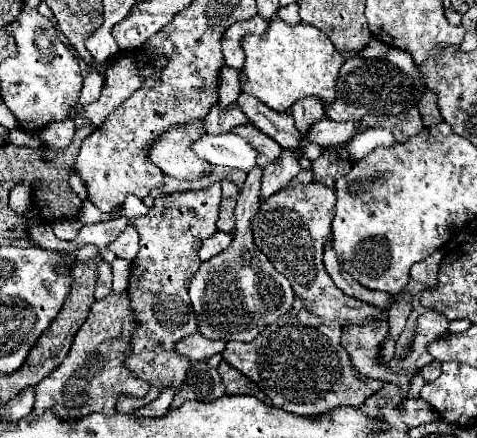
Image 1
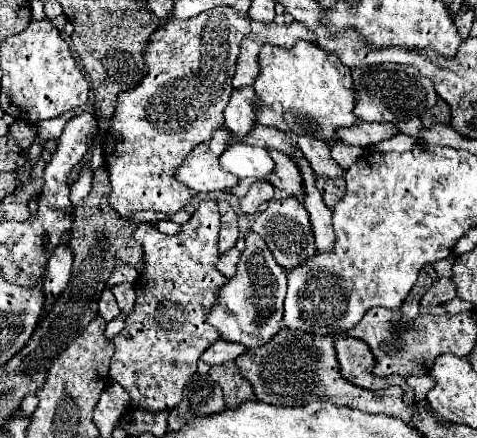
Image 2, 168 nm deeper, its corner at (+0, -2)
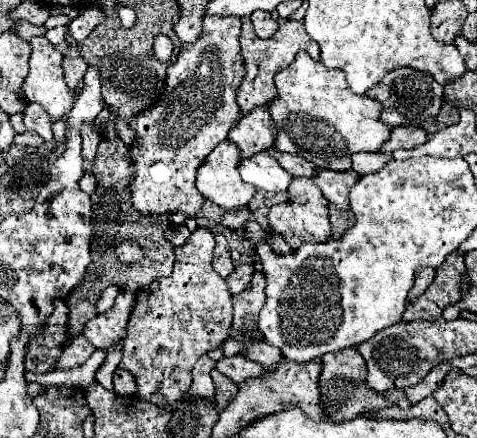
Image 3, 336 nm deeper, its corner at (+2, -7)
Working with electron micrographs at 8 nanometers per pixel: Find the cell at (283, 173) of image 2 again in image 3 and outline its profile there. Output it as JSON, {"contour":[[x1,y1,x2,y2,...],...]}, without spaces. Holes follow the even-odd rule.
{"contour":[[294,178,288,186,288,202,280,202,276,206,270,208,268,214,268,222,270,228,278,234,282,234,290,244,294,244,292,248,300,248,306,242,324,242,330,238,330,222,328,222,328,200,324,198,324,194,320,192,320,188,316,188,316,184,308,178]]}

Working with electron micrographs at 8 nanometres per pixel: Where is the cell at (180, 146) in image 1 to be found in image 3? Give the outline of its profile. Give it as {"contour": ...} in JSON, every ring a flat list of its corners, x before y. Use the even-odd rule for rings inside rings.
{"contour":[[230,140,220,142,196,172,198,192,224,210,244,208,254,196,256,188,240,180,240,174,236,170,238,162,240,152,236,144]]}

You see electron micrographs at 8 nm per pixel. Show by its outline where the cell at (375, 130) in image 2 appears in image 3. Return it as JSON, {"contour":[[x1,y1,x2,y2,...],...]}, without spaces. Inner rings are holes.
{"contour":[[394,126,392,132,390,132,388,142,384,142,380,146,380,152,392,154,398,148,414,148,414,146,424,144,426,140,428,140,428,134,422,128,416,128,416,126]]}

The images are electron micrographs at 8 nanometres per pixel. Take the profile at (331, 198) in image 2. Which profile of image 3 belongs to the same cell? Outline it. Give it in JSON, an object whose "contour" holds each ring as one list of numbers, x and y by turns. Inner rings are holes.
{"contour":[[328,204,328,214,330,214,330,224,332,224,332,236,340,236,348,230,348,224,352,222,352,212,350,210,340,210,334,204]]}

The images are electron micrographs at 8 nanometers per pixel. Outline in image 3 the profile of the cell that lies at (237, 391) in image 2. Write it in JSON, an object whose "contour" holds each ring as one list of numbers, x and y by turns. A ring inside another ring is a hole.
{"contour":[[212,370,210,374,212,374,214,386,216,386,216,396,214,396,216,408,224,410,232,402,232,398,238,394,238,386,236,386,236,382,232,382,228,376,220,374,218,370]]}

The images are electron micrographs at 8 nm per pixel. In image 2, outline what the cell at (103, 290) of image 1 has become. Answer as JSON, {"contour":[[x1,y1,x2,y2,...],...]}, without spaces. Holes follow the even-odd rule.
{"contour":[[104,289,102,297,100,297,100,301,98,301,98,313,100,313,100,317,106,319,106,321,112,321,112,319,120,313,120,309,118,309,118,305,116,305,114,295,110,293,110,289]]}

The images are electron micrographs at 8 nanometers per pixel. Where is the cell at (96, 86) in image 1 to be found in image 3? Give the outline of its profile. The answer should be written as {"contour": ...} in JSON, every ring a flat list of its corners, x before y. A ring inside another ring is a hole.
{"contour":[[28,104,24,110,24,124,28,130,40,134,46,142,52,140,52,130,50,130,50,122,48,122,48,114,44,112,44,108,40,108,38,104]]}

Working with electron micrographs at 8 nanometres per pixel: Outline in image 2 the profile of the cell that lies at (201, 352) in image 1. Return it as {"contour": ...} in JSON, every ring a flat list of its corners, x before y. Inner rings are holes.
{"contour":[[220,339,218,343,214,343,212,347,208,347,202,355,202,361,208,365,220,365,220,363,228,363,228,361,236,361,240,355,244,355,248,349,238,345,238,343,230,343]]}

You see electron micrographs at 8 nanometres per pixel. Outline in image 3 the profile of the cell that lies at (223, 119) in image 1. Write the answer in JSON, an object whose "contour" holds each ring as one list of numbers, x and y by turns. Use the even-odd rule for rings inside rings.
{"contour":[[268,148,266,150,272,158,276,158,278,160,278,164,286,170,286,172,290,172,292,176,306,176,306,178,312,178,314,176,314,164,312,162,308,162,308,160,304,160,302,156,296,156,296,154,288,154,288,152,278,152,278,150,274,150,274,148]]}

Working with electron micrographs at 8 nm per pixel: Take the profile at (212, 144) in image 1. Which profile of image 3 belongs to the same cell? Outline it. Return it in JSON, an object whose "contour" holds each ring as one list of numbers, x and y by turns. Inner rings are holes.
{"contour":[[266,152,244,158,238,164,238,172,244,182,266,192,284,192,292,180,292,176]]}

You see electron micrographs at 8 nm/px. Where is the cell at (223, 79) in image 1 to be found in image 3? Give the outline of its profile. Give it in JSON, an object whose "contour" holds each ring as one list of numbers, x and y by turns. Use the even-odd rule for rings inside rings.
{"contour":[[258,106,250,114,242,114,228,140,240,148,240,156,248,158,262,150,272,148,276,136,276,126,272,124,268,106]]}

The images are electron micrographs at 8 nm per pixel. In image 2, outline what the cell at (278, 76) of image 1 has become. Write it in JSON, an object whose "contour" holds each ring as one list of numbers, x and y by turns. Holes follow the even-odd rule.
{"contour":[[298,41,290,51,264,45,260,51,260,67,260,77,254,83,254,91,262,101,258,107,260,125,292,135,316,137,332,147,340,141,336,129,358,123,358,117,352,113,356,97,350,69,334,53,308,41],[296,117,310,117,314,121,296,121]]}

